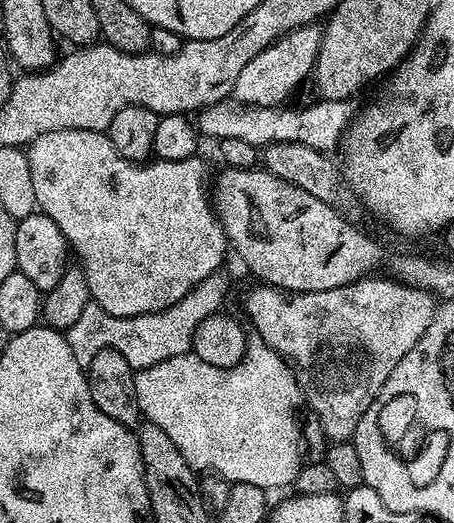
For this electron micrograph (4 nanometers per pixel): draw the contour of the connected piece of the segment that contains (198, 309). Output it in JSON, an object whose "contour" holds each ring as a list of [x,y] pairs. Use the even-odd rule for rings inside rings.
{"contour":[[[224,268],[214,271],[178,304],[156,314],[119,318],[110,316],[97,302],[89,301],[82,311],[82,316],[66,331],[70,352],[74,352],[74,360],[81,368],[87,368],[94,356],[98,356],[98,352],[117,350],[122,360],[126,360],[126,364],[130,364],[130,368],[135,372],[150,368],[154,364],[162,364],[162,360],[189,353],[198,324],[202,324],[206,316],[214,316],[225,309],[224,301],[227,300],[228,289],[232,286],[226,271]]]}

